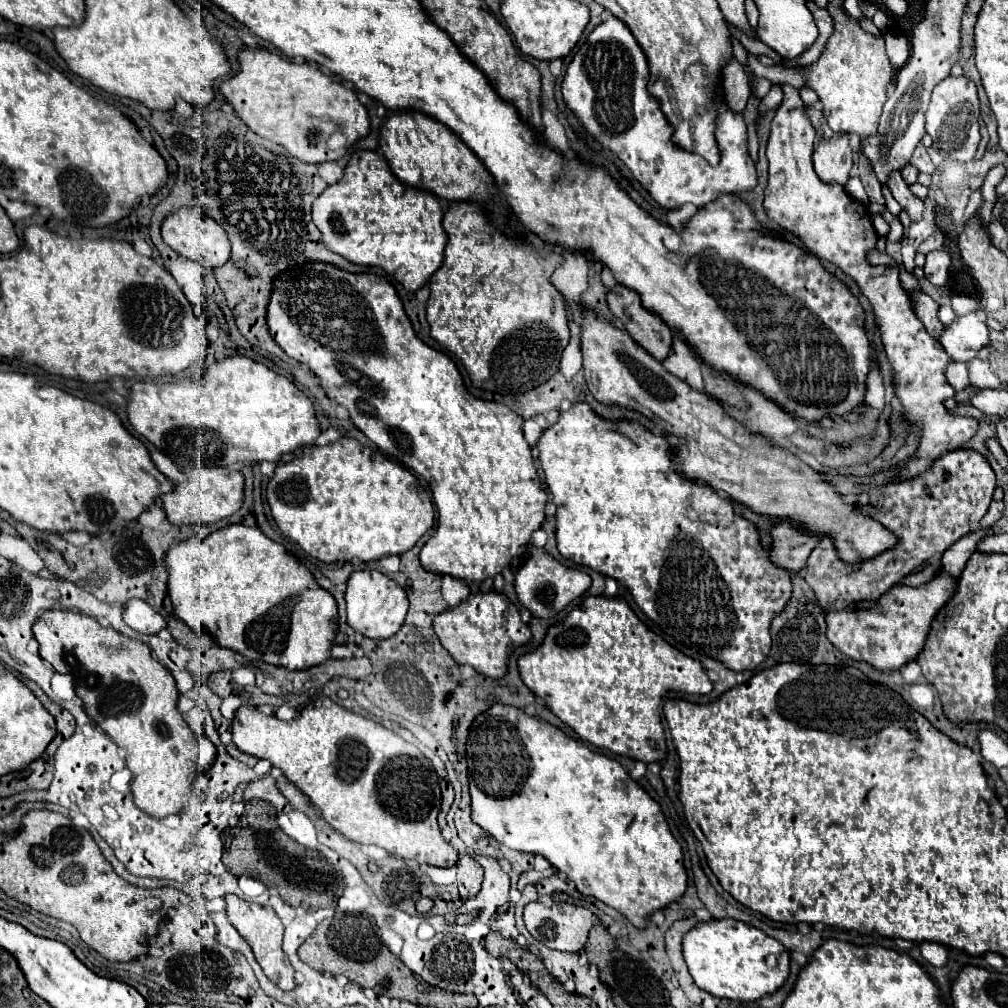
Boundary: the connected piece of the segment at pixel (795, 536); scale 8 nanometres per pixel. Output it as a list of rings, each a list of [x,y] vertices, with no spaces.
[[[779,520],[771,524],[769,534],[769,560],[787,572],[801,572],[809,552],[819,544],[817,536],[805,536],[803,532],[797,532],[797,528],[789,528],[789,524],[781,524]]]

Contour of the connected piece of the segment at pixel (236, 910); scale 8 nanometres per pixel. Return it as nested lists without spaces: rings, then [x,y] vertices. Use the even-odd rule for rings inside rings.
[[[233,894],[225,896],[227,900],[227,916],[229,916],[229,922],[235,926],[235,930],[245,938],[245,942],[251,946],[253,954],[255,954],[255,960],[259,962],[259,966],[263,968],[265,976],[277,984],[281,990],[289,992],[295,988],[295,978],[293,978],[293,966],[289,964],[285,952],[281,950],[281,942],[283,942],[283,924],[279,920],[279,916],[273,912],[273,908],[265,908],[261,904],[251,904],[251,902],[245,902]]]

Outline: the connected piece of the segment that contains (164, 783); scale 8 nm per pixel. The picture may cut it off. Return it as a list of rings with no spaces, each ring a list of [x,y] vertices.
[[[61,608],[47,610],[33,624],[33,634],[39,642],[39,654],[55,668],[55,672],[71,674],[75,678],[75,694],[83,700],[83,708],[89,718],[95,720],[95,724],[103,728],[119,748],[127,750],[125,762],[133,772],[131,792],[135,804],[153,818],[179,814],[179,810],[185,808],[191,796],[193,780],[197,778],[197,736],[177,710],[179,690],[171,672],[151,656],[151,650],[143,642],[131,640],[113,628],[103,628],[95,618],[85,614],[67,612]]]

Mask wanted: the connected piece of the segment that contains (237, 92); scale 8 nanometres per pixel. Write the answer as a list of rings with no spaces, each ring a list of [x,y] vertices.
[[[265,48],[241,50],[239,62],[241,72],[221,84],[227,102],[255,134],[287,148],[301,162],[321,164],[343,158],[345,150],[335,152],[327,148],[327,140],[335,132],[345,134],[347,146],[369,134],[369,114],[357,94],[325,76],[319,68],[291,62]]]

